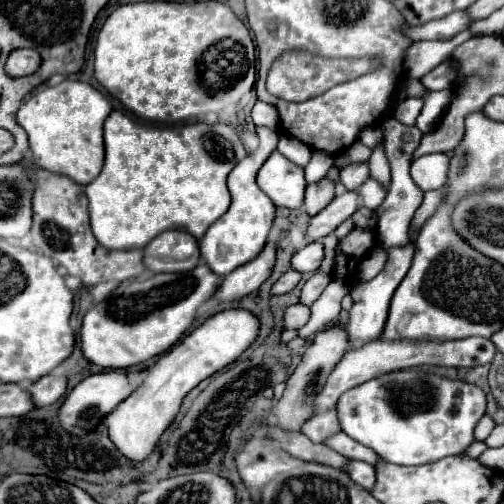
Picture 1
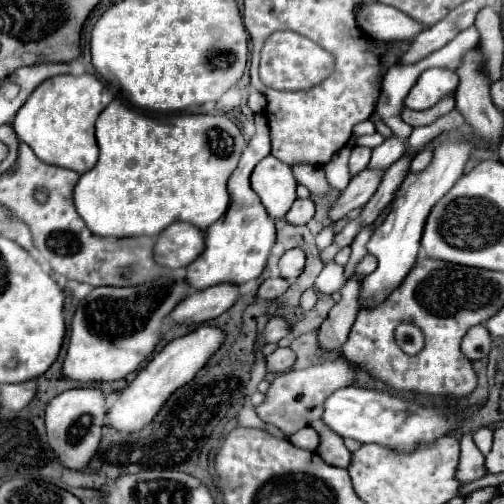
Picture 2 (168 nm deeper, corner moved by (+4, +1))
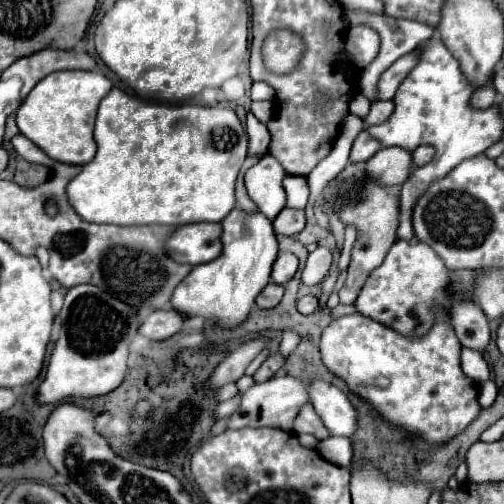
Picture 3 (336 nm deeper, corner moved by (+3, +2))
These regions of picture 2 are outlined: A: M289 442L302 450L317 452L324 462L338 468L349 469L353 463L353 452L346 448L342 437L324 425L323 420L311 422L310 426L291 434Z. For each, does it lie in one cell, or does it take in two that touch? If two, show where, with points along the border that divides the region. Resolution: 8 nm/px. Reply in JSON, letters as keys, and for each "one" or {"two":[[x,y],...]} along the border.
{"A":{"two":[[310,426],[315,429],[319,440],[317,448],[314,450]]}}

